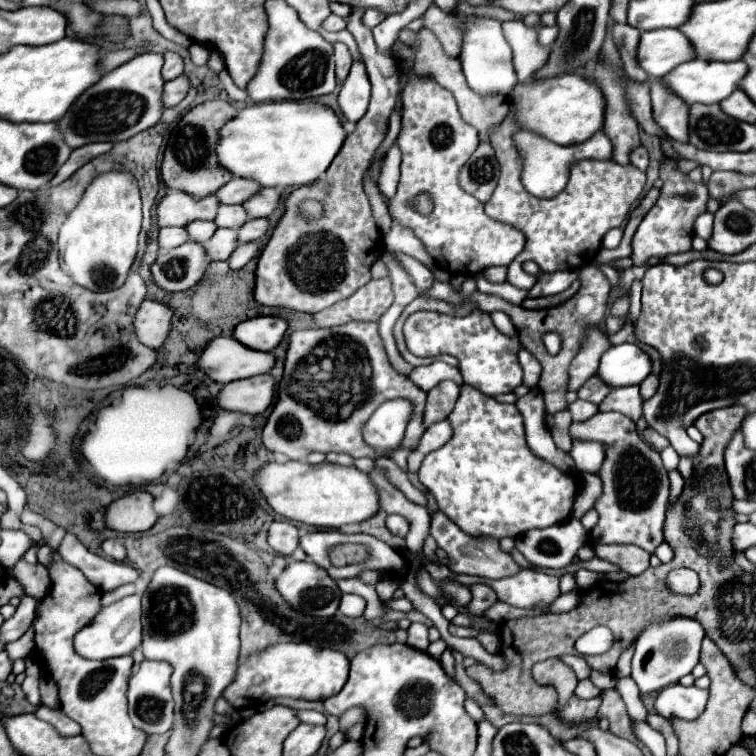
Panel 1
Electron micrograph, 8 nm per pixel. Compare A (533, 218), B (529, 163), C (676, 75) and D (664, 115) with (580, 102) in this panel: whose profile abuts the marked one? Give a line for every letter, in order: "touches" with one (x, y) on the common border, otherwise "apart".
A: touches (514, 120)
B: touches (589, 136)
C: apart
D: apart

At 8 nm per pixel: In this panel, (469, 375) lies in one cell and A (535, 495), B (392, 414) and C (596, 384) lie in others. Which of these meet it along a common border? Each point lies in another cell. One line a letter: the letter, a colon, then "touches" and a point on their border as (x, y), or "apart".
A: touches (478, 389)
B: apart
C: apart

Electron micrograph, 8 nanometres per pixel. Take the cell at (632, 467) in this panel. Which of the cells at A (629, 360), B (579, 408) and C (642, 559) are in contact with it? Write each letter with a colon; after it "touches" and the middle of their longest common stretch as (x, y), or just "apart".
A: apart
B: touches (586, 419)
C: touches (624, 544)

